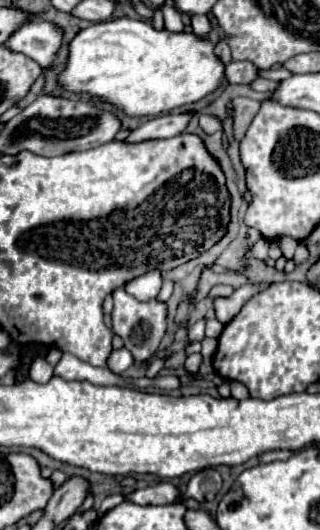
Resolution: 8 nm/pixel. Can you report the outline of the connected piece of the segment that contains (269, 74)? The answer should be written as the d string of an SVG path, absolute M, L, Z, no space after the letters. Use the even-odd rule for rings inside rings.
M279 67L279 69L259 69L257 71L257 75L259 77L265 77L265 79L273 79L273 81L281 81L281 79L285 79L285 77L289 77L291 73L289 71L285 71L283 67Z

